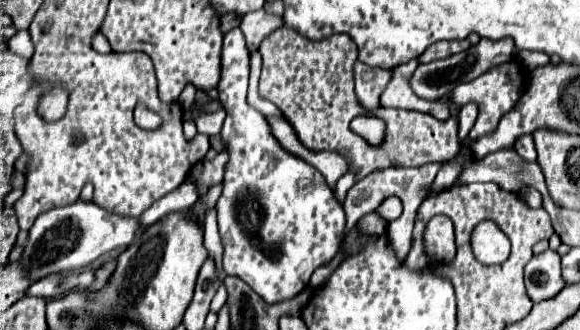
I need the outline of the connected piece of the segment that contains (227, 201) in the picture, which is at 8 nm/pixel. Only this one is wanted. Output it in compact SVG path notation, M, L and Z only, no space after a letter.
M236 27L224 35L222 47L222 75L218 83L220 101L226 109L226 121L220 131L224 151L228 151L228 163L222 181L222 195L216 203L218 227L224 245L224 271L244 279L266 303L280 303L296 297L310 281L312 273L330 263L342 245L346 229L346 213L342 203L334 197L326 179L312 165L286 151L274 137L266 117L252 111L246 103L250 53L244 43L242 31Z

